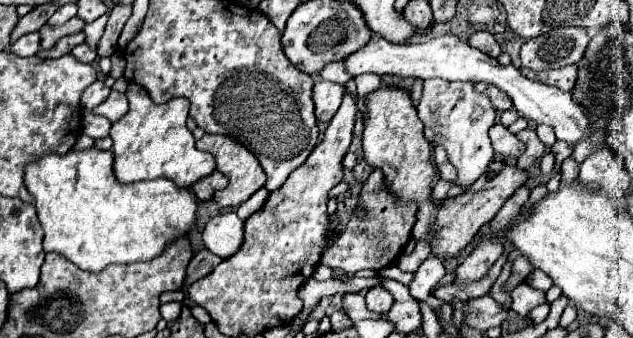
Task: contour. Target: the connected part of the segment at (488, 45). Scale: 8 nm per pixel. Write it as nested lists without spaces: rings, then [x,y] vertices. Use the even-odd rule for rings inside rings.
[[[478,30],[478,32],[474,32],[468,42],[470,42],[470,46],[482,50],[482,52],[488,54],[488,56],[494,56],[494,58],[496,58],[496,56],[500,54],[498,42],[494,40],[494,36],[492,36],[488,30]]]

